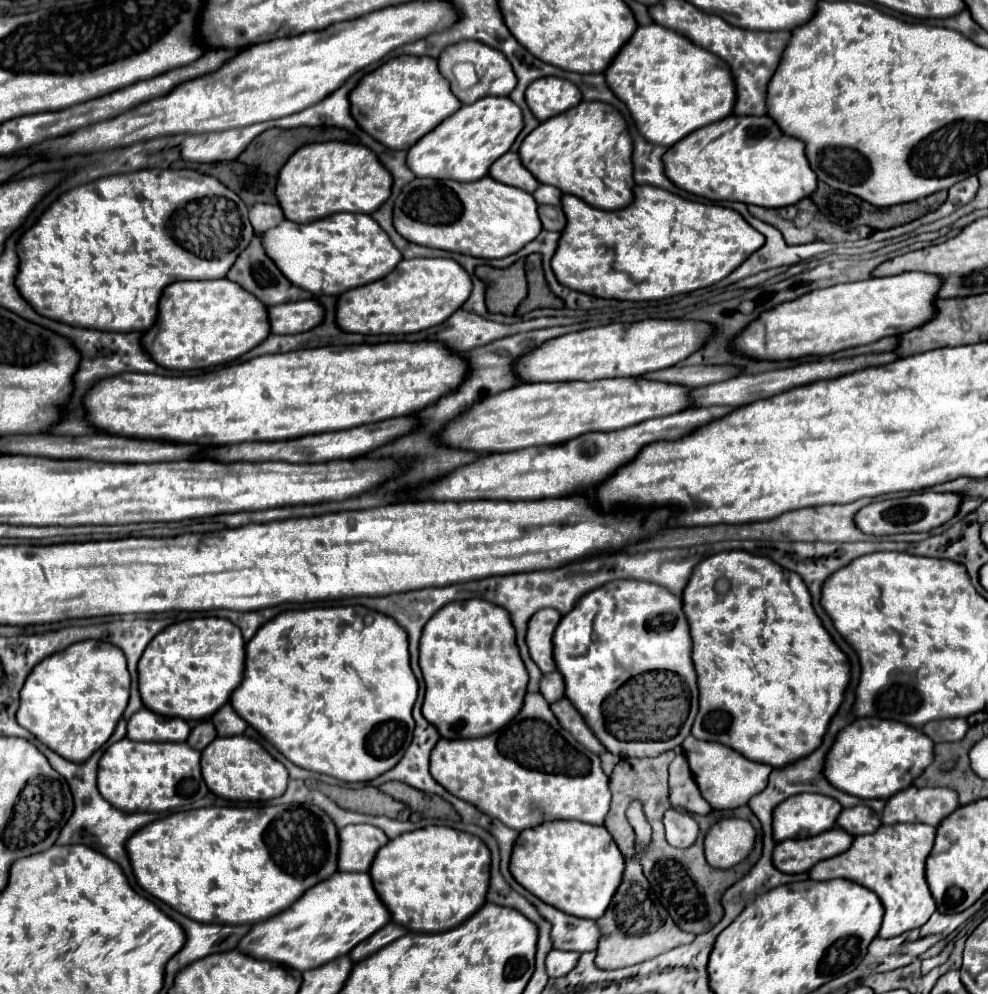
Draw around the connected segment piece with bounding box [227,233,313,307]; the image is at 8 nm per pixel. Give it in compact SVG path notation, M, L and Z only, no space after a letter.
M255 233L253 241L249 243L249 247L237 257L235 265L233 265L233 267L229 269L229 273L227 273L227 279L239 283L239 285L245 287L249 293L257 295L257 299L261 299L261 303L265 303L267 307L273 307L273 305L279 305L279 303L287 303L287 301L301 301L301 299L313 297L309 291L303 291L303 289L295 287L293 283L289 283L289 281L285 279L285 275L279 271L279 267L273 263L273 259L265 253L263 235L261 235L261 233Z

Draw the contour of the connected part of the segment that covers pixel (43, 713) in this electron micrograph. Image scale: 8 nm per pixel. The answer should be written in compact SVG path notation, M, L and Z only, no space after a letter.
M95 639L79 641L69 645L63 653L45 657L27 675L21 689L21 705L17 709L17 723L31 731L41 743L73 763L83 763L97 751L113 733L129 701L129 671L127 659L119 647L111 643L99 643Z

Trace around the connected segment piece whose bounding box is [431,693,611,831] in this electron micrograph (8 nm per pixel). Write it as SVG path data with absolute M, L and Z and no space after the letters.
M527 693L525 703L517 719L503 731L485 739L439 739L431 755L431 773L435 779L459 799L473 803L479 811L499 819L515 831L537 827L545 821L575 819L591 825L603 825L611 805L609 777L601 769L601 759L579 745L551 713L549 703L541 693Z

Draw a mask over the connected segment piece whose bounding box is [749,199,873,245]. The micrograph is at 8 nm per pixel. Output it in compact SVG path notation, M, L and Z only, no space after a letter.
M803 199L799 201L797 205L791 205L791 207L783 207L783 209L765 209L765 207L757 207L757 205L749 205L749 211L751 215L755 215L757 219L777 227L785 241L789 245L803 245L803 243L811 243L811 241L831 241L831 243L839 243L839 241L855 241L855 239L863 239L863 237L869 237L873 231L869 227L859 227L855 233L843 233L835 223L827 221L817 205L811 201L811 199Z

